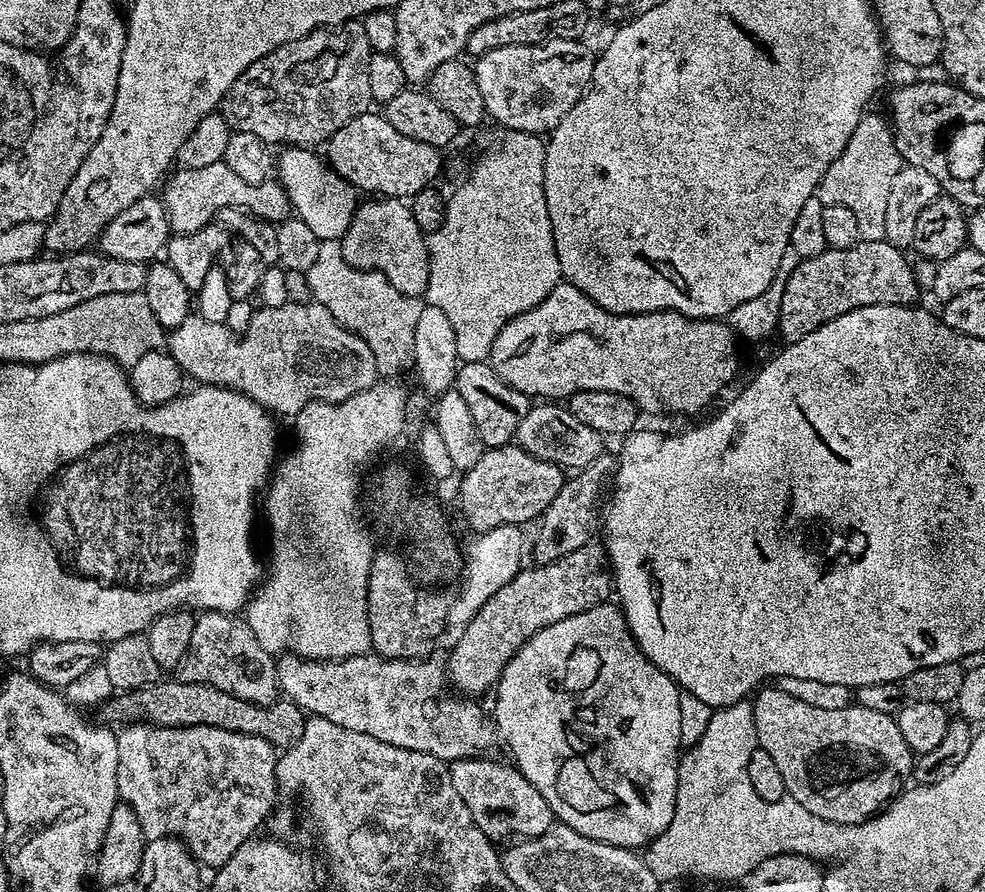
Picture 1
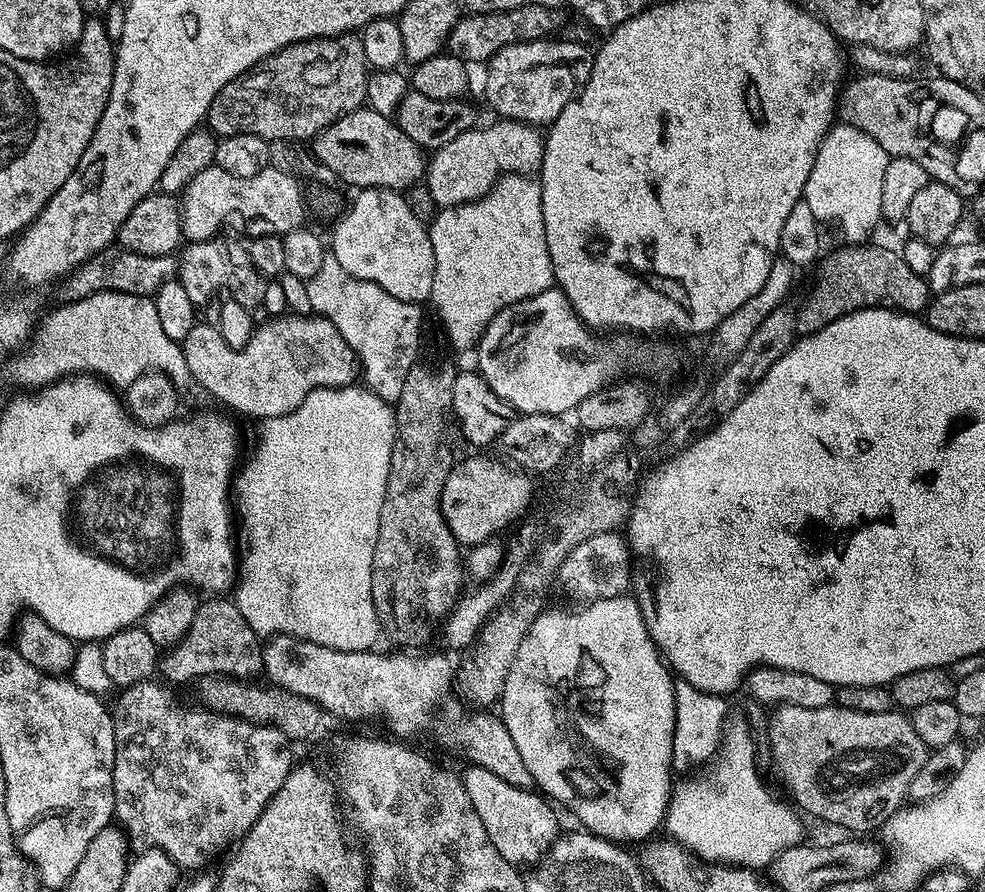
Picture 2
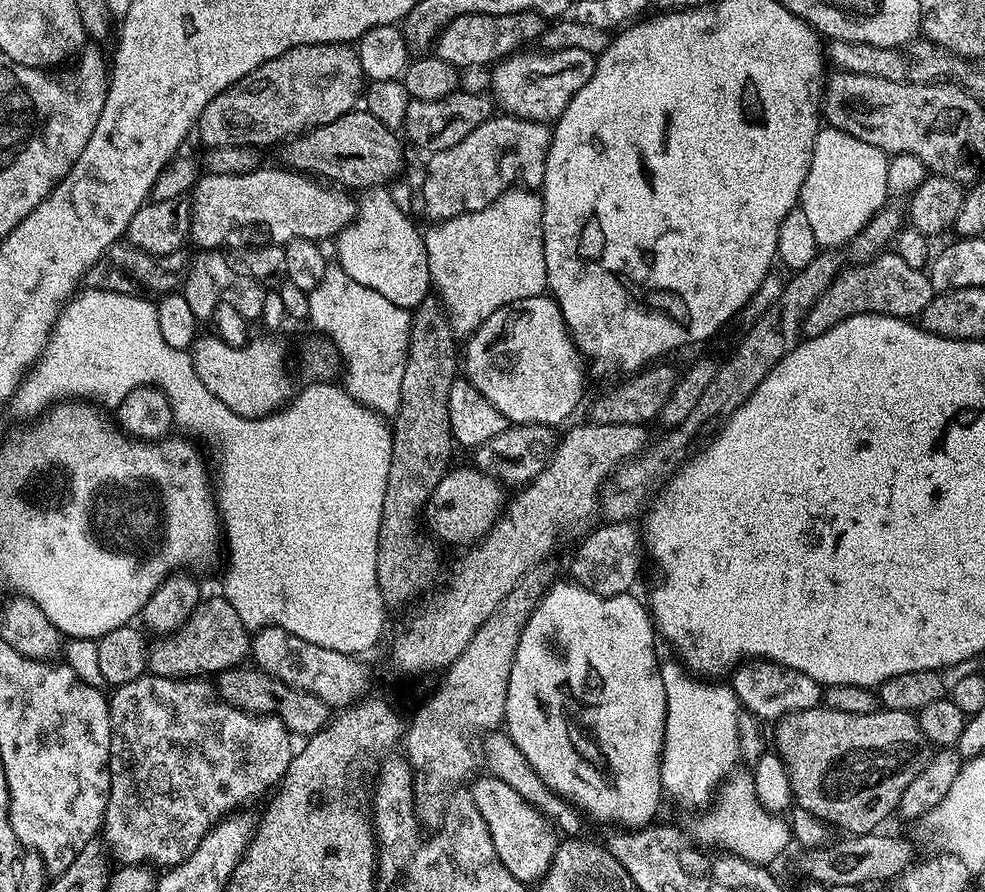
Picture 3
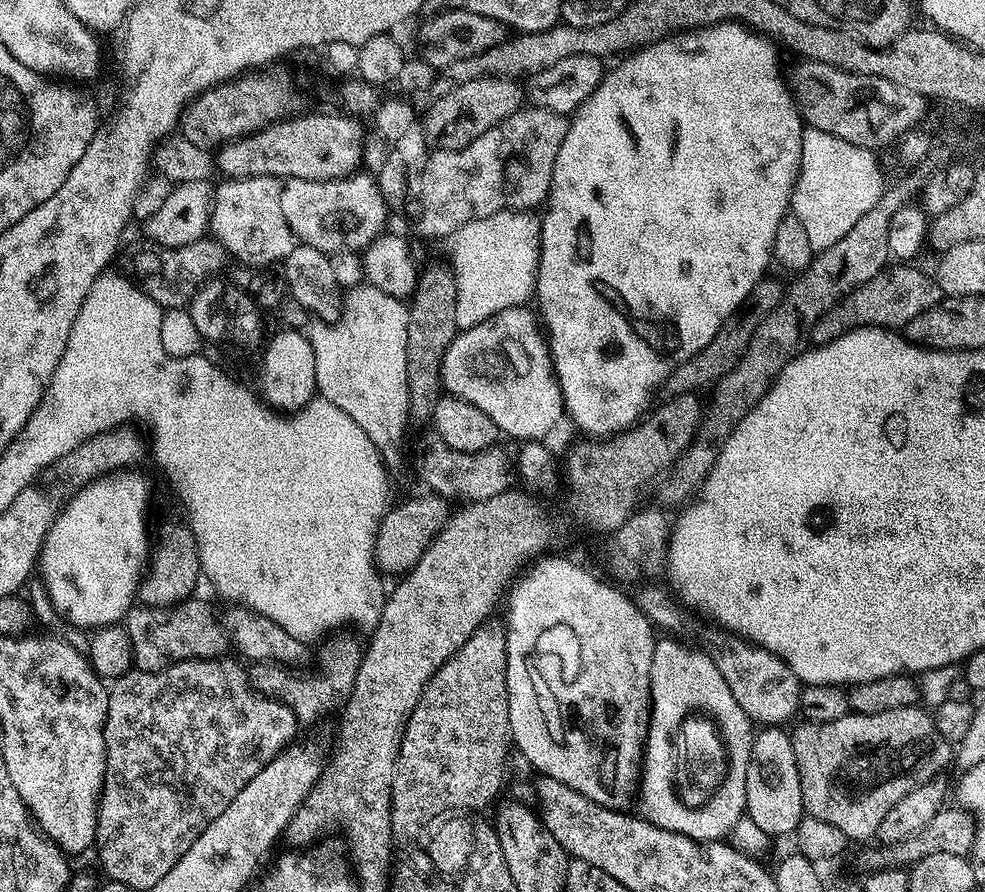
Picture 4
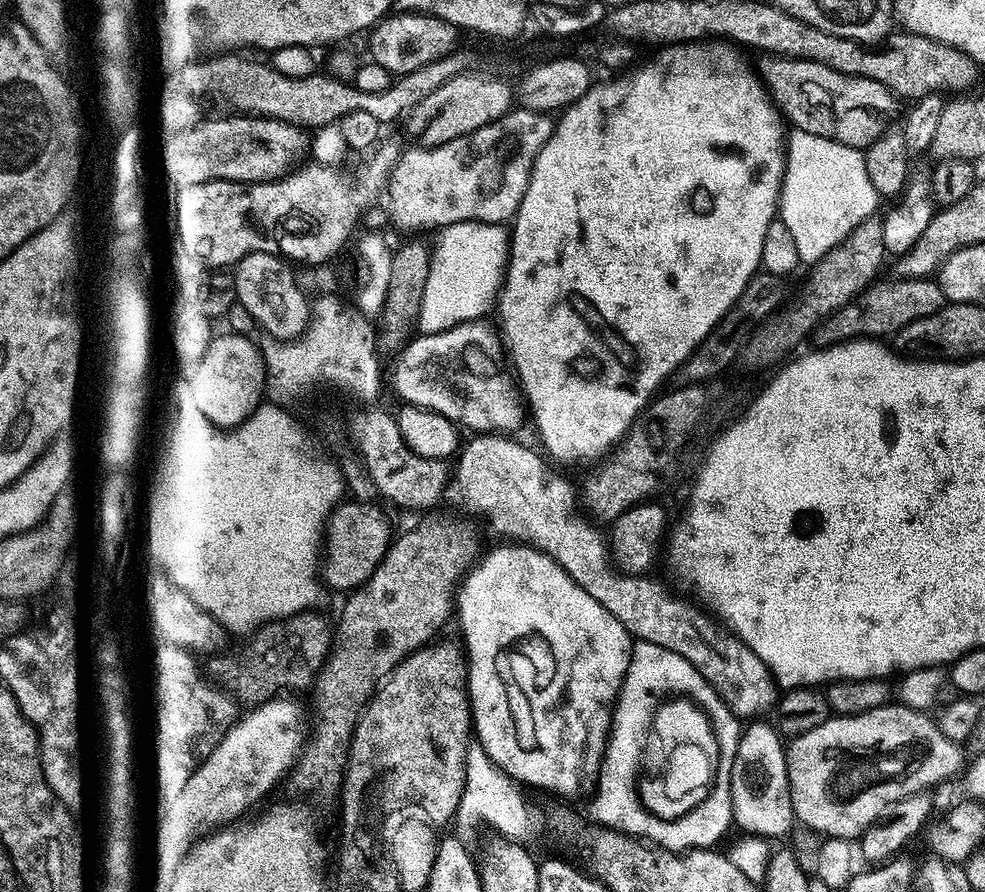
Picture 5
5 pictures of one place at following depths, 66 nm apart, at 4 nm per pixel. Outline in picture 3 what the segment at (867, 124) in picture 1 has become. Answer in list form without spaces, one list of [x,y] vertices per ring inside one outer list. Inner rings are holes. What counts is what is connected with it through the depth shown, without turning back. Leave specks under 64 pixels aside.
[[[831,126],[821,127],[816,133],[812,161],[798,197],[798,206],[806,214],[814,229],[817,245],[824,250],[836,250],[847,245],[863,228],[868,225],[875,212],[885,207],[890,193],[887,186],[889,157],[881,148],[870,146],[850,134]]]

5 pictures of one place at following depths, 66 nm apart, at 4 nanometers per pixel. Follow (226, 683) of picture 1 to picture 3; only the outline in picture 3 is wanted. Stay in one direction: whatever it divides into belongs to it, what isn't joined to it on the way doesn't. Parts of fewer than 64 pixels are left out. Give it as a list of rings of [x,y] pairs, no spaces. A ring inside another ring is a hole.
[[[228,608],[226,614],[229,620],[220,620],[216,624],[216,632],[220,635],[220,641],[216,645],[196,644],[192,637],[192,624],[188,622],[169,631],[172,633],[161,640],[153,639],[148,649],[148,672],[179,681],[181,678],[203,677],[200,676],[203,672],[228,672],[231,668],[238,667],[244,659],[247,661],[252,651],[250,630],[244,625],[242,618],[238,618],[238,610]]]

